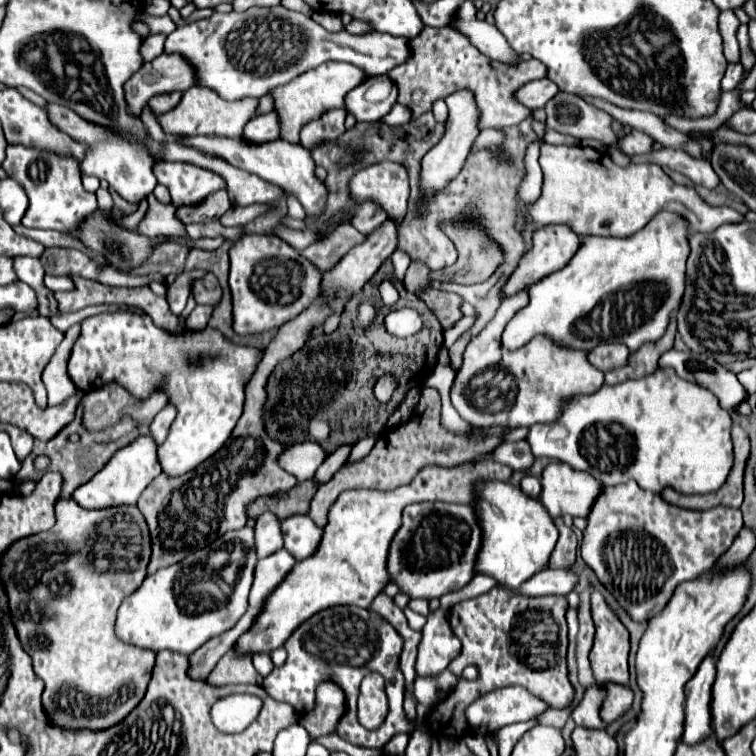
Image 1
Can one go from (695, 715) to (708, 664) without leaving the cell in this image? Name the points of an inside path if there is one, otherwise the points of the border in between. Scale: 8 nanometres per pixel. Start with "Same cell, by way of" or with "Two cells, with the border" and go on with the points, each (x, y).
Same cell, by way of (697, 686)

